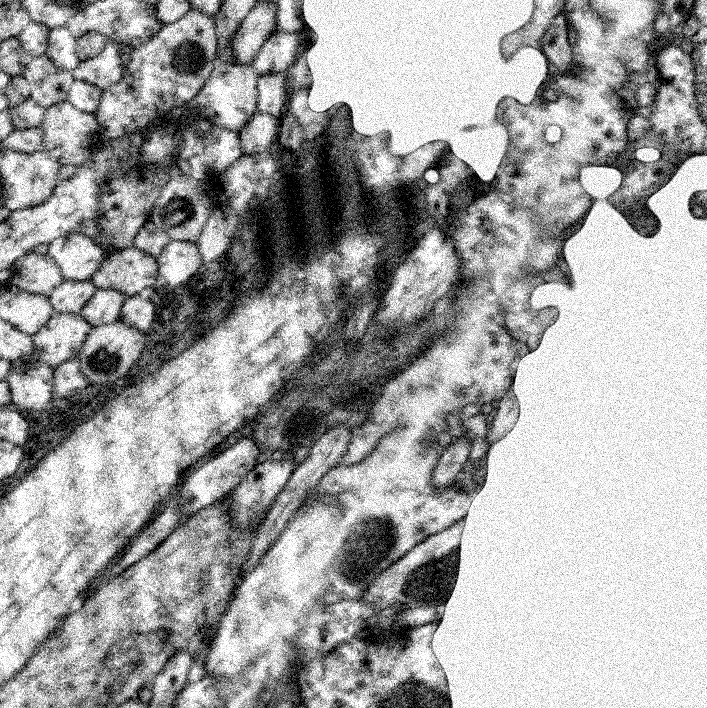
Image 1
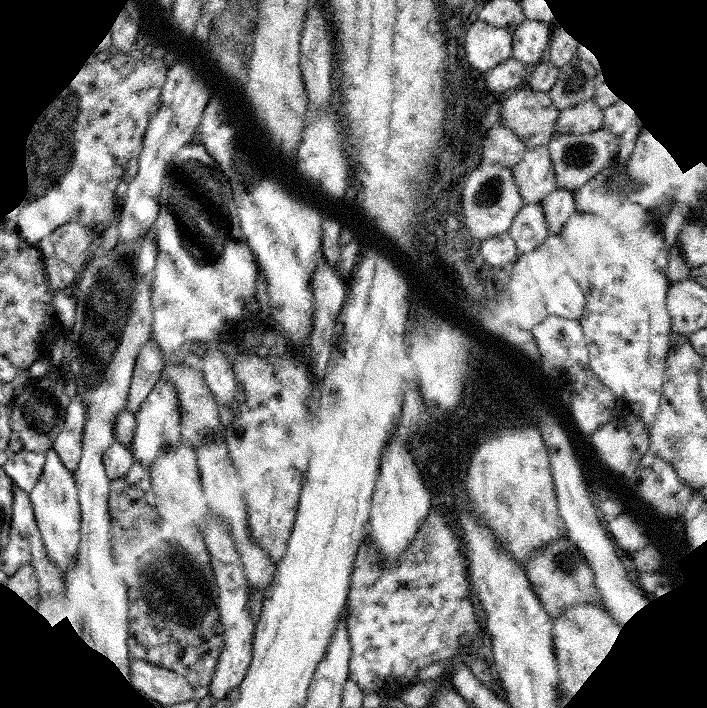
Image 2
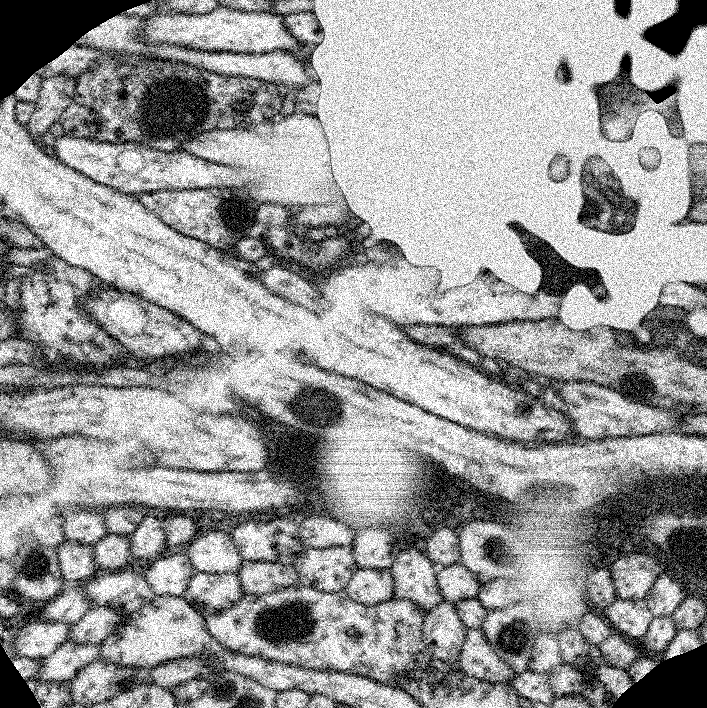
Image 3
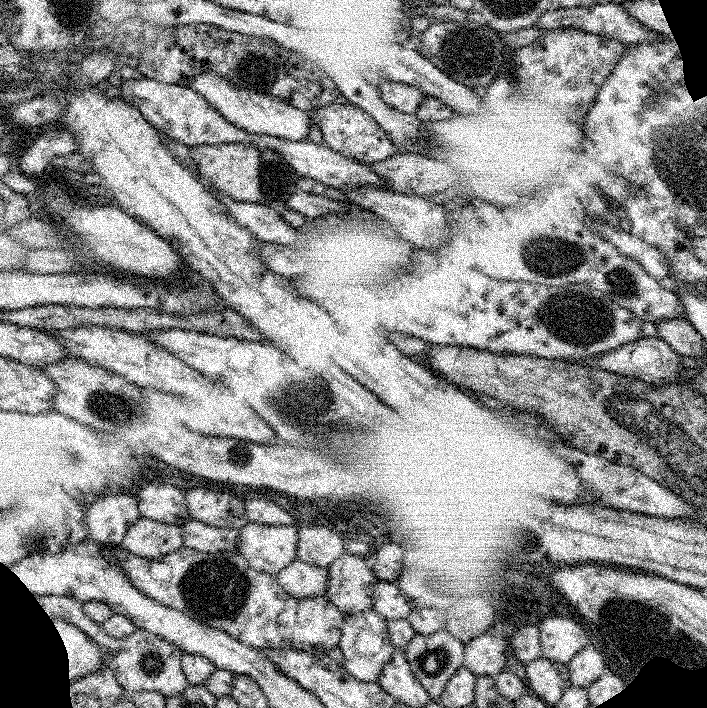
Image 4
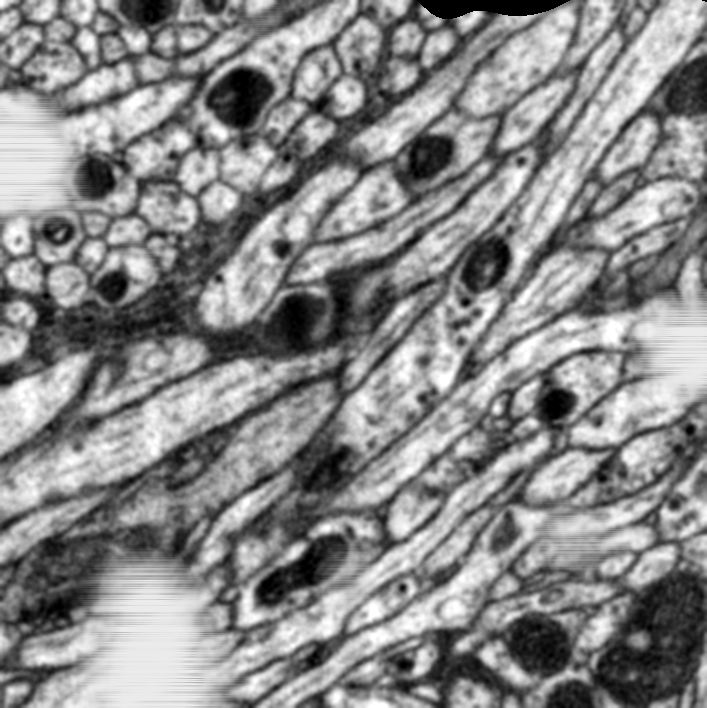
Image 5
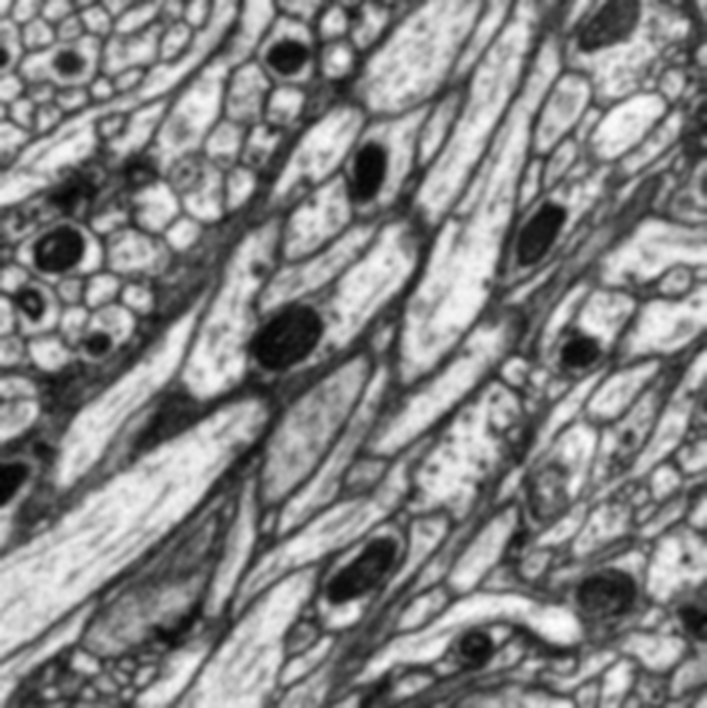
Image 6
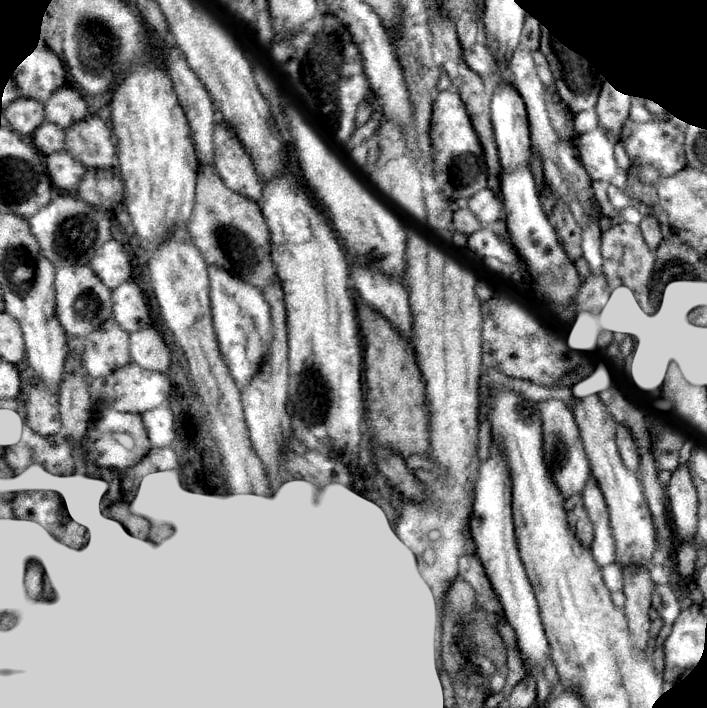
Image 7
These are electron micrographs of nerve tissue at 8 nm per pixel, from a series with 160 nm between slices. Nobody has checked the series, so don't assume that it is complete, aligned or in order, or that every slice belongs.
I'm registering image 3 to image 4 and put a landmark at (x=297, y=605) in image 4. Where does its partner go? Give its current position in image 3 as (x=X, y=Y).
(x=366, y=613)

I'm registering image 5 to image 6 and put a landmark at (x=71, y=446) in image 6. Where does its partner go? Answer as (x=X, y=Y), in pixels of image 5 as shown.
(x=57, y=376)

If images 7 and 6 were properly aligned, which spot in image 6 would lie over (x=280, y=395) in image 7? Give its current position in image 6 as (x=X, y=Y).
(x=270, y=312)

